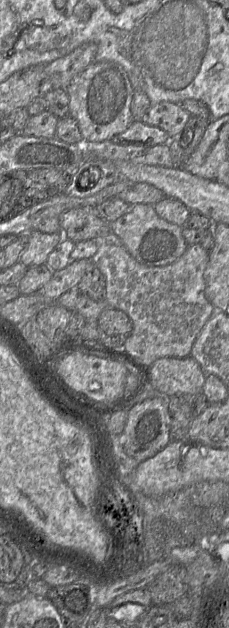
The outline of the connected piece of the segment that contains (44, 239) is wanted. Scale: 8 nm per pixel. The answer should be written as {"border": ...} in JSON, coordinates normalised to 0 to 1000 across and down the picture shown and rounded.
{"border":[[[135,366],[122,371],[122,387],[83,409],[87,419],[118,427],[175,424],[201,419],[214,404],[271,384],[279,374],[266,369],[201,373]]]}

